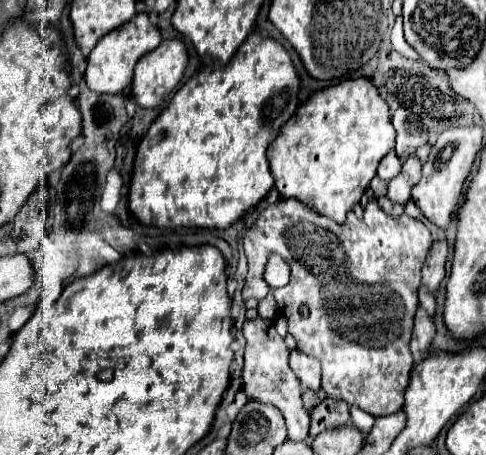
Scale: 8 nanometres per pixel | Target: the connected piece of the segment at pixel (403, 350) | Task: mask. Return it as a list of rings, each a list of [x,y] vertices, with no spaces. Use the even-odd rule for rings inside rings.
[[[290,198],[264,208],[252,228],[244,234],[242,244],[248,258],[248,276],[242,290],[244,300],[262,300],[266,294],[274,296],[280,312],[288,320],[288,332],[298,342],[298,352],[320,360],[322,390],[326,396],[346,400],[372,416],[398,412],[404,406],[404,390],[414,364],[408,344],[412,338],[412,318],[416,306],[420,306],[420,270],[432,246],[428,228],[406,214],[396,218],[388,216],[380,210],[376,200],[366,204],[362,218],[356,218],[354,212],[350,212],[344,224],[336,224]],[[270,254],[280,254],[290,266],[290,282],[282,288],[270,288],[264,280],[264,268]]]

